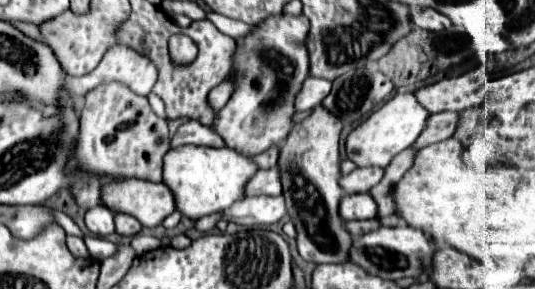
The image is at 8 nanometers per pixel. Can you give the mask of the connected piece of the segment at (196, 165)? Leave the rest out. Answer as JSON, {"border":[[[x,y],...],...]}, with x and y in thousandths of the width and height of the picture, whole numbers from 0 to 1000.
{"border":[[[335,505],[320,512],[305,547],[305,637],[320,651],[331,727],[372,761],[387,740],[428,720],[436,699],[454,685],[454,644],[480,595],[469,547],[450,540],[432,512],[379,512],[379,505]]]}

